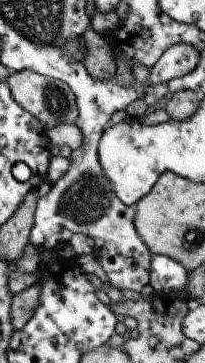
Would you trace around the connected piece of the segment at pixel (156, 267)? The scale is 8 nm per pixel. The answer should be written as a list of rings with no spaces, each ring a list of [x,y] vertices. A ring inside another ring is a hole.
[[[152,254],[150,263],[150,285],[155,293],[171,294],[183,291],[187,283],[189,269],[169,256]]]

